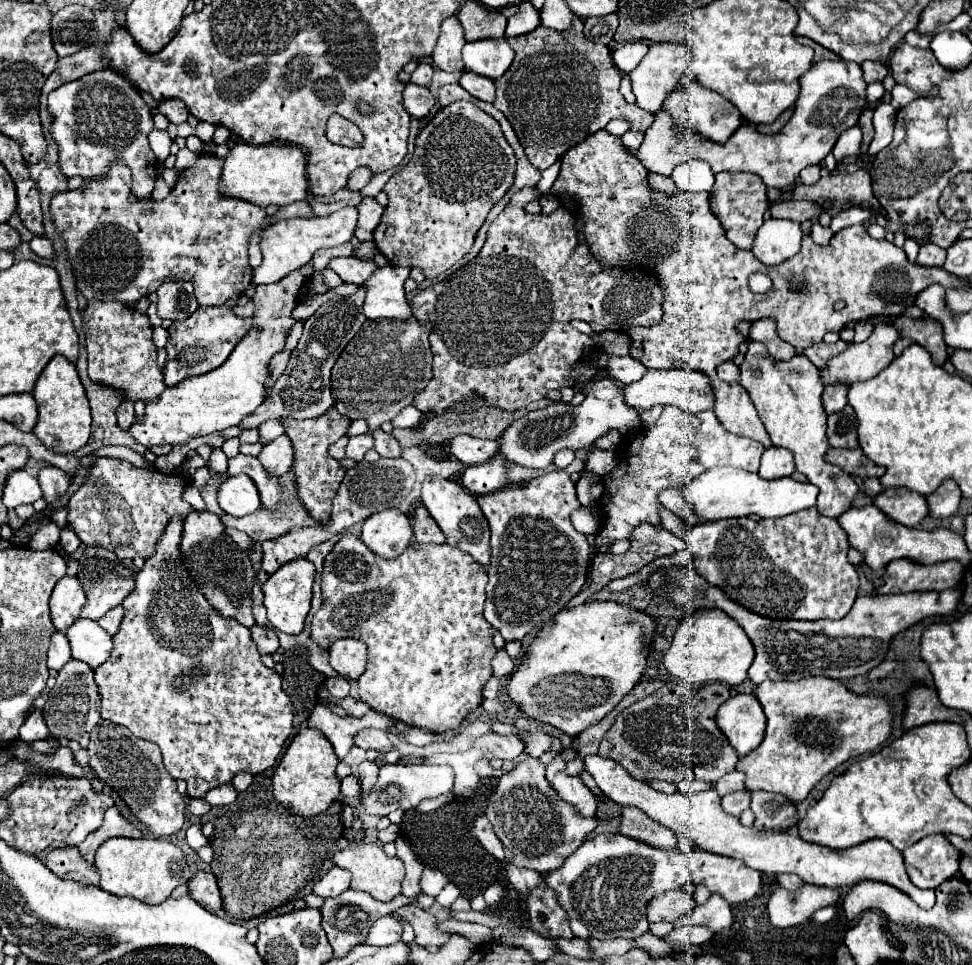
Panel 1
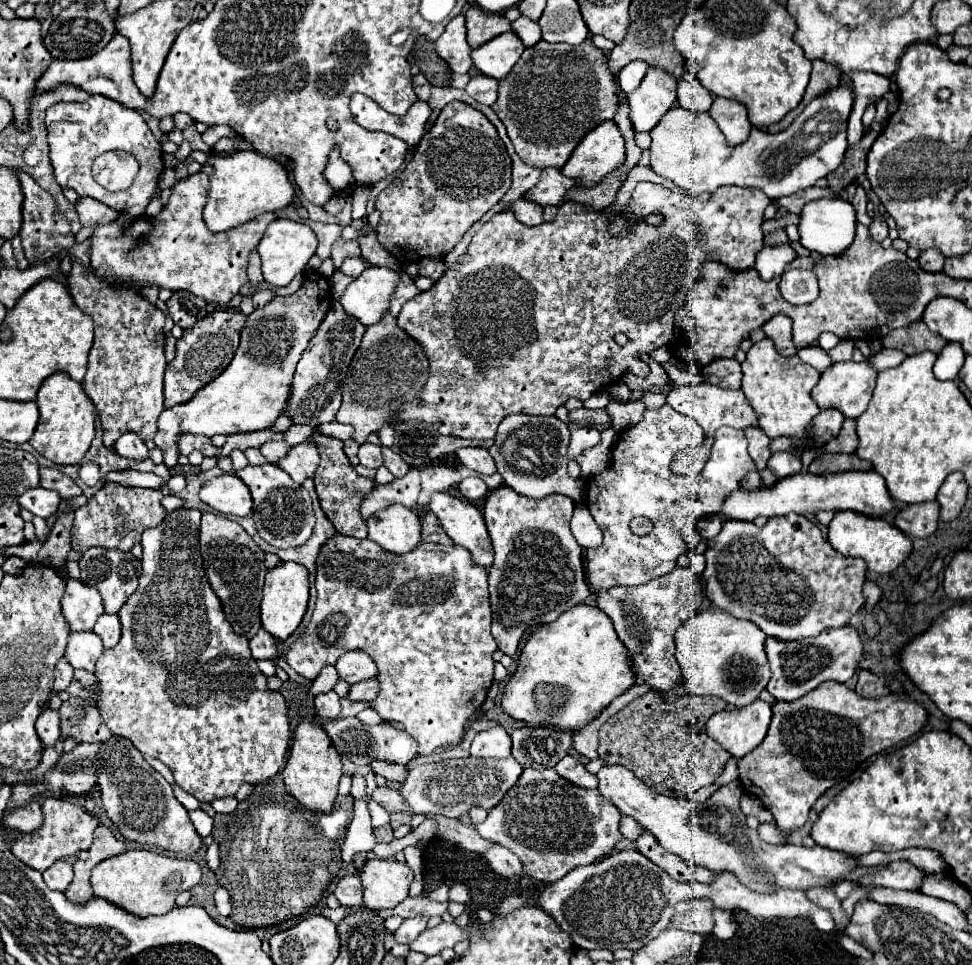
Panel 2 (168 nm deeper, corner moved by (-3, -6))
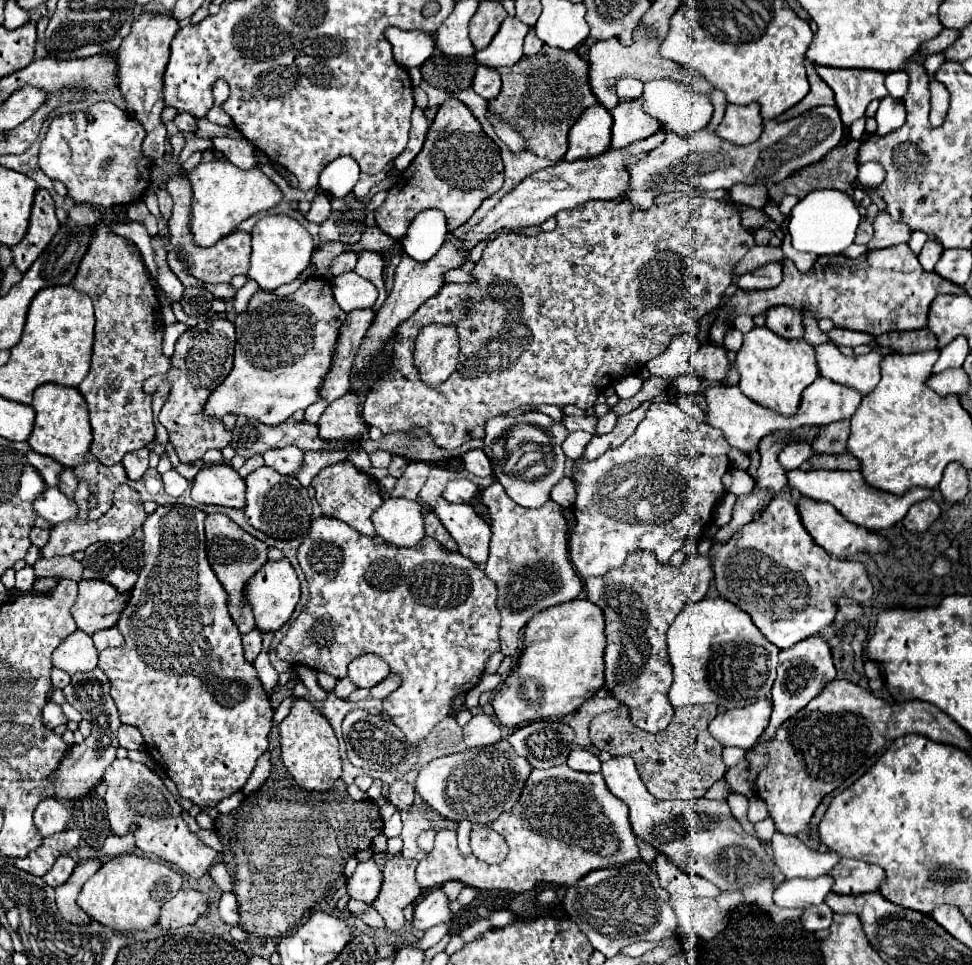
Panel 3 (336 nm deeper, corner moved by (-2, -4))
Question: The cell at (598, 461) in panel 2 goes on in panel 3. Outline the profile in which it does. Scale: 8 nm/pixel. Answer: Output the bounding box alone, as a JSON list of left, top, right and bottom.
[562,430,592,460]

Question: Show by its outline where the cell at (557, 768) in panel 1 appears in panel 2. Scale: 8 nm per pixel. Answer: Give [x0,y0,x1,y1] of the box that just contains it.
[557,756,597,790]

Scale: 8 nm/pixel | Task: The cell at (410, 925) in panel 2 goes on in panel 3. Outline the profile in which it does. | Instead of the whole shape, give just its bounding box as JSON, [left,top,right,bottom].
[412,888,452,930]

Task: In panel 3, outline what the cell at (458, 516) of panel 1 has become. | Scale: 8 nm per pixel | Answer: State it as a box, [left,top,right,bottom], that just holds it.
[434,498,490,564]

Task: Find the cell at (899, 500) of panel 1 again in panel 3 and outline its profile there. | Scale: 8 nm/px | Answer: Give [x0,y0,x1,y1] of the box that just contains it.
[902,498,940,532]

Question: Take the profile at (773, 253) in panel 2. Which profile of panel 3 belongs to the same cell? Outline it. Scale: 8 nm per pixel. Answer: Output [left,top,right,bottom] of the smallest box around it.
[736,262,782,290]

